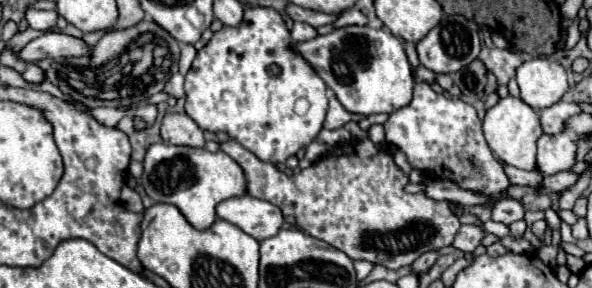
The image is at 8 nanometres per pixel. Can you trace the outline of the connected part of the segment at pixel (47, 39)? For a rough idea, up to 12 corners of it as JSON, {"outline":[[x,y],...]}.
{"outline":[[46,31],[20,59],[84,57],[92,45],[62,31]]}

